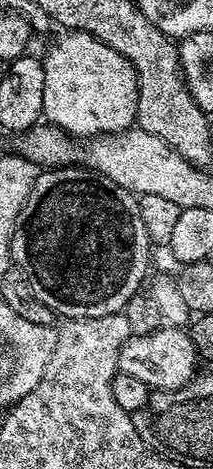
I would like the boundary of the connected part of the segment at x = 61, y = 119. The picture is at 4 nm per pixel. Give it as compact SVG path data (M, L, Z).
M75 30L65 31L64 36L60 36L48 48L48 53L43 53L44 73L46 74L46 90L42 90L42 106L44 107L43 119L49 124L56 125L57 128L67 132L73 138L91 138L94 136L102 136L113 132L123 132L124 129L133 127L136 124L136 99L138 98L138 82L136 81L136 71L134 66L122 54L118 54L118 50L114 50L110 46L106 46L106 42L102 42L98 38L94 38L85 32Z

